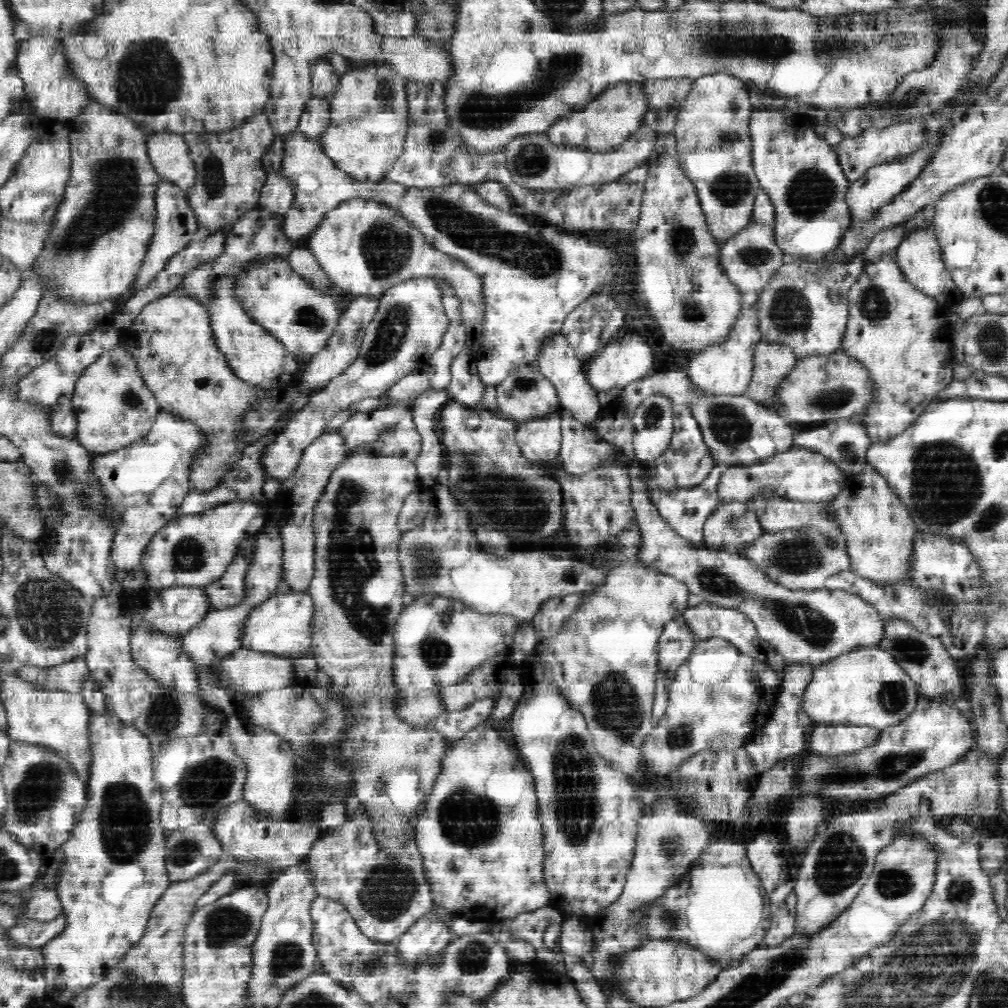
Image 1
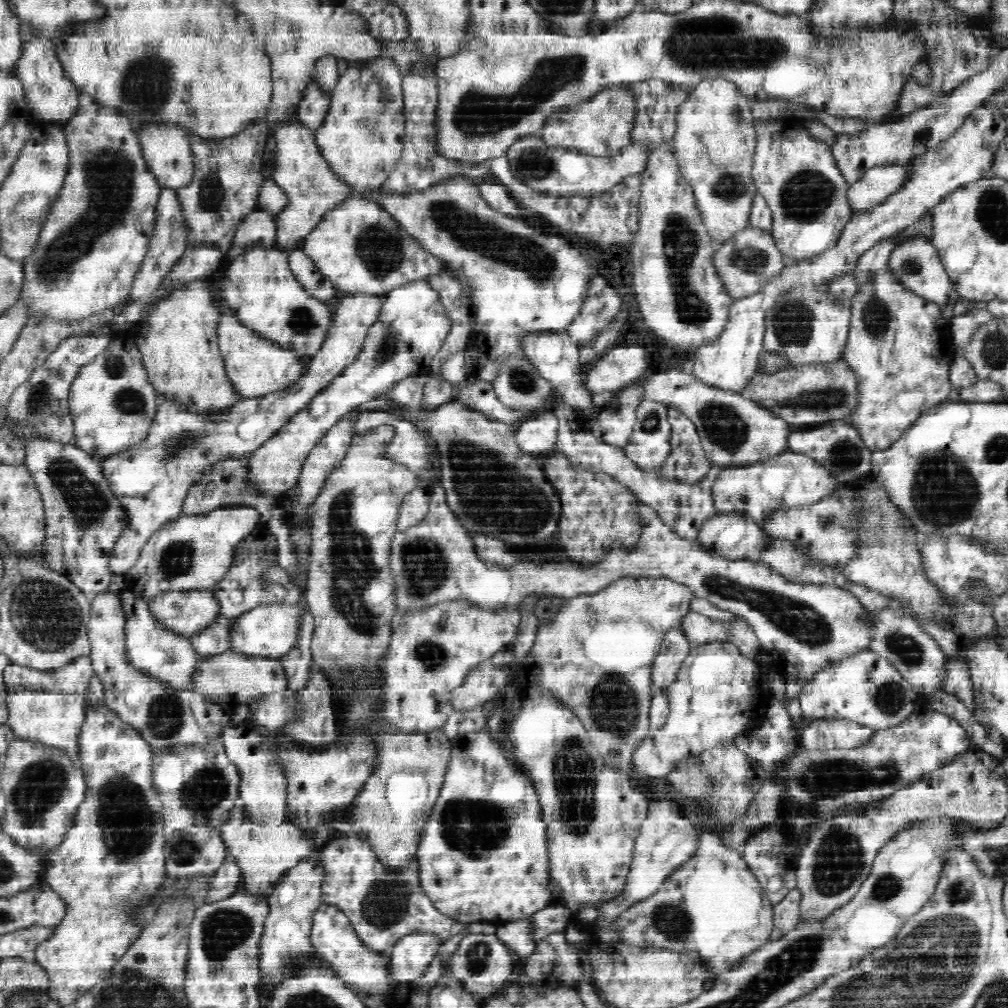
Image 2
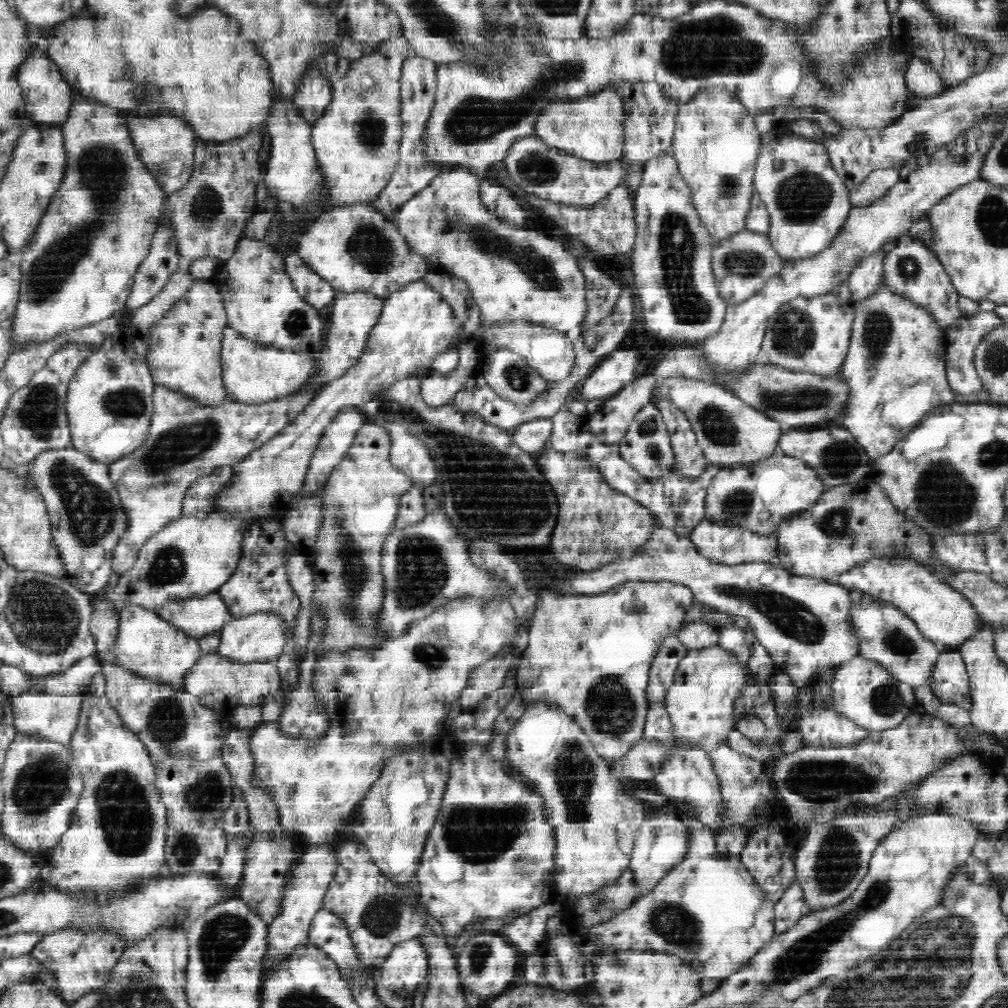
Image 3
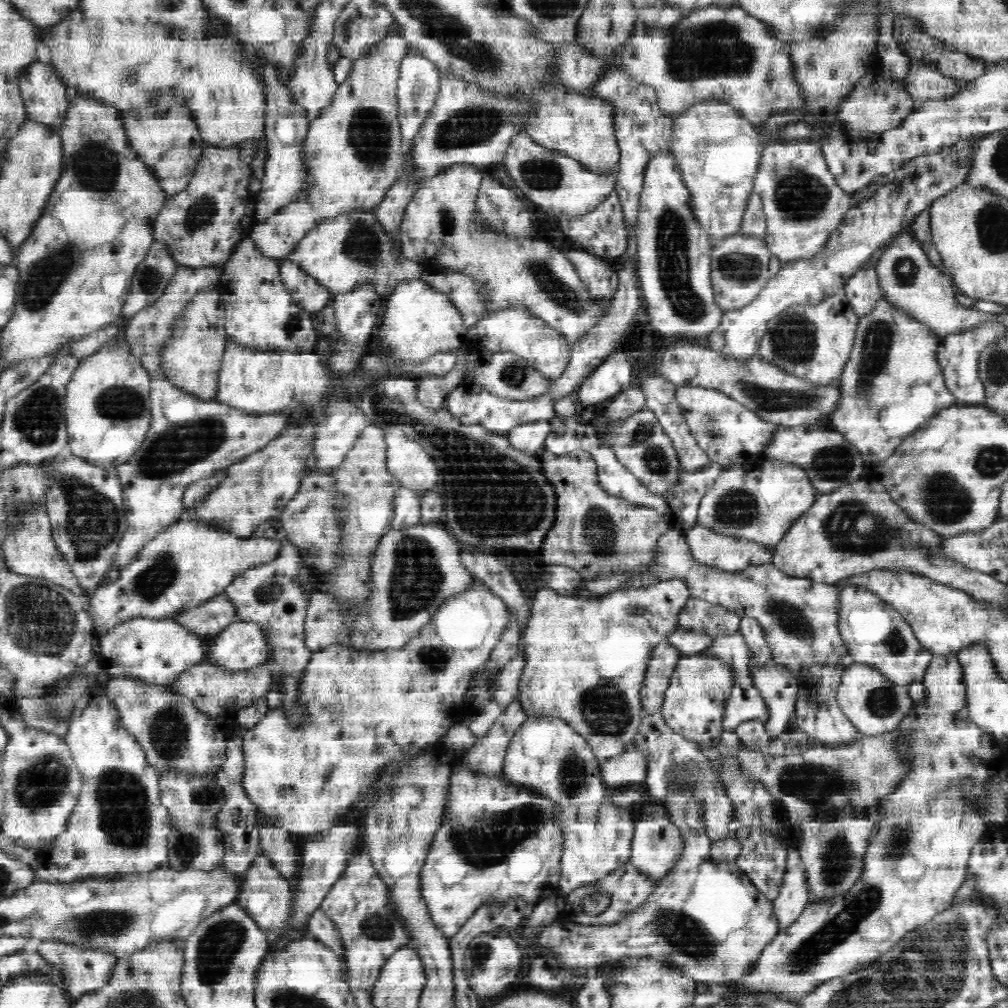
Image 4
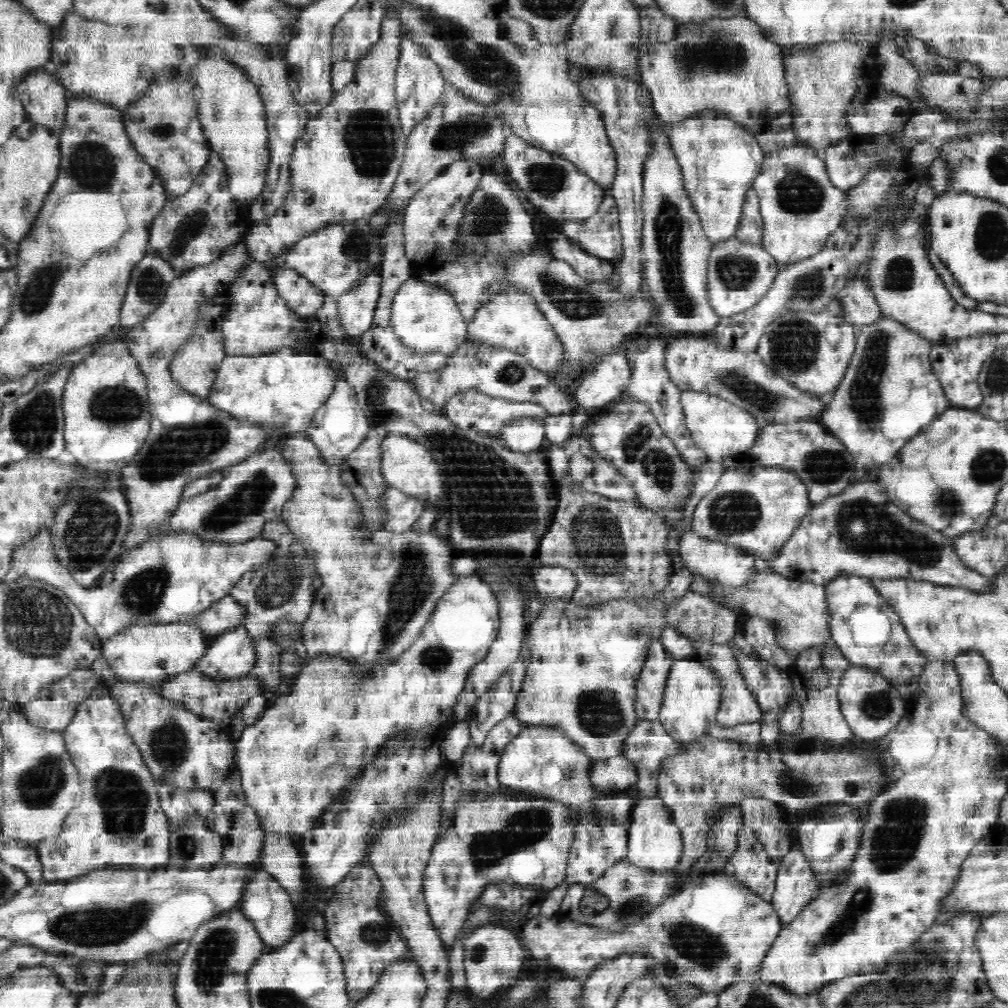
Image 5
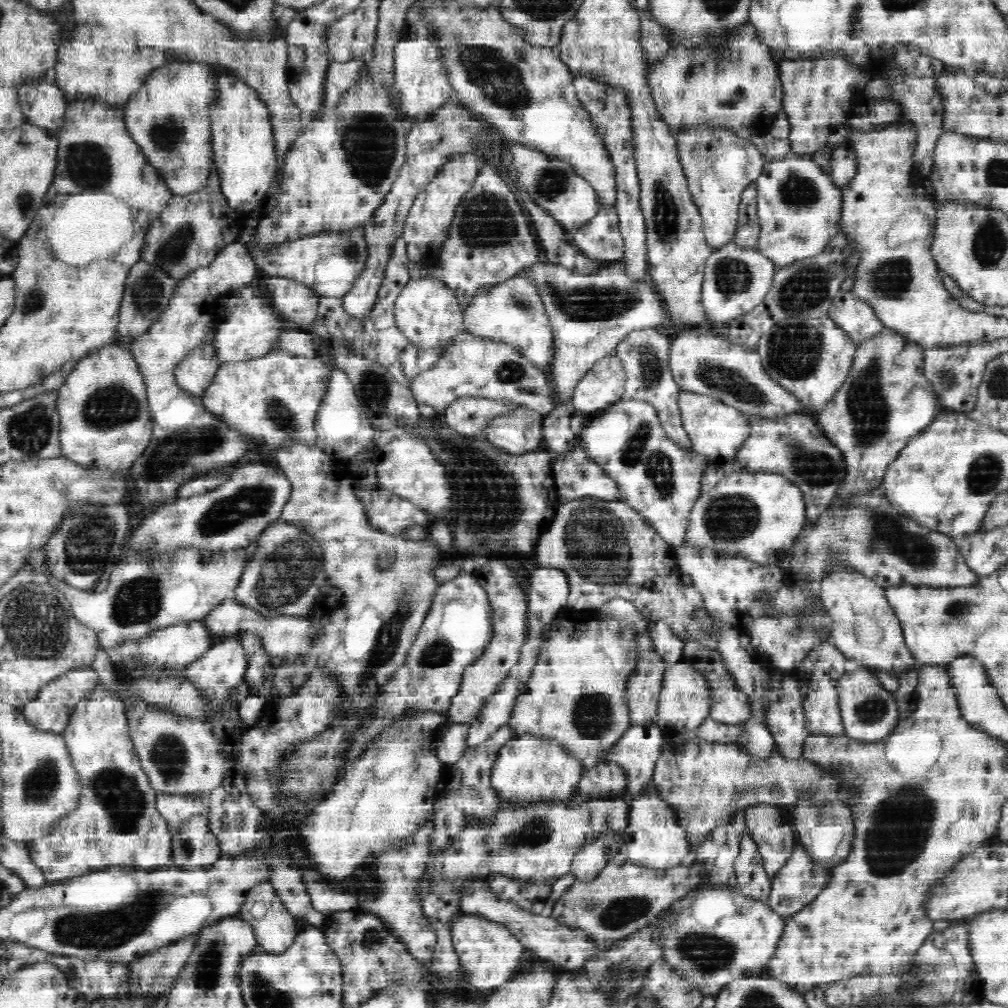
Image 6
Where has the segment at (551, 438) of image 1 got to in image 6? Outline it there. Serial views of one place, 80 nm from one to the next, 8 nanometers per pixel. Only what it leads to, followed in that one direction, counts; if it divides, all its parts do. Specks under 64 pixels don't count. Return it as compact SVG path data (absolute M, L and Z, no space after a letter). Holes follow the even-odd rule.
M514 407L505 415L493 418L483 430L484 438L492 438L494 446L510 454L532 452L542 442L542 417L538 411L527 407Z

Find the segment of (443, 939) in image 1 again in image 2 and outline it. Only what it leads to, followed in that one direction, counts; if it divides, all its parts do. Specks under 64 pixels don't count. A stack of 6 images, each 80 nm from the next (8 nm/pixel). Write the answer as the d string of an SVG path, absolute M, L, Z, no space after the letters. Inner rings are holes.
M422 932L400 938L400 941L391 947L392 977L399 982L420 979L442 944L444 940L438 939L436 935Z

